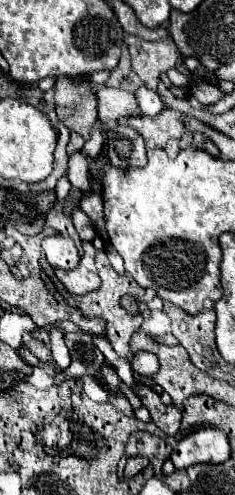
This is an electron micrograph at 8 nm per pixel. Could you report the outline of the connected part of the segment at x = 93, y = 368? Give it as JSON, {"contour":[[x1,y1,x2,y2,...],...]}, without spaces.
{"contour":[[64,334,64,342,72,354,72,364,64,370,66,376,90,376,100,378,100,370,106,364,104,354,84,334]]}

